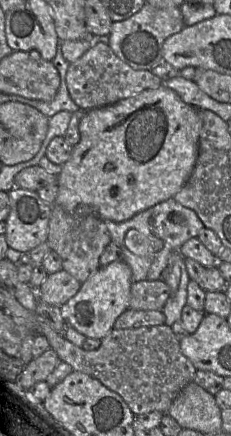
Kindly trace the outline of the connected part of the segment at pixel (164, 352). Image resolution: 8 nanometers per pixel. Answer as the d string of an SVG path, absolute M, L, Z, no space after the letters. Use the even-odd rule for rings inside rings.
M38 317L38 333L48 339L50 348L58 355L61 361L69 364L73 370L85 373L98 379L103 385L118 393L127 403L135 416L160 411L167 414L171 404L181 390L193 382L196 368L191 361L181 352L178 338L171 326L166 324L157 326L142 326L137 328L115 329L101 339L101 345L93 351L84 350L68 341L62 334L56 332L41 317Z

